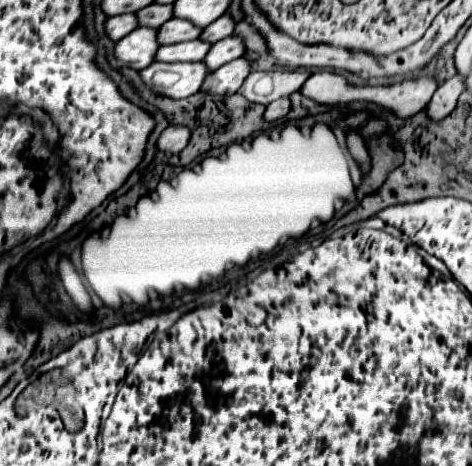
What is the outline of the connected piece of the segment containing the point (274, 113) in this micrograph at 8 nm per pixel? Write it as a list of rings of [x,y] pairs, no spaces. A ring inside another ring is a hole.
[[[279,99],[279,101],[273,101],[271,105],[267,105],[265,113],[263,113],[263,119],[265,121],[277,121],[281,117],[285,117],[289,113],[289,99]]]

